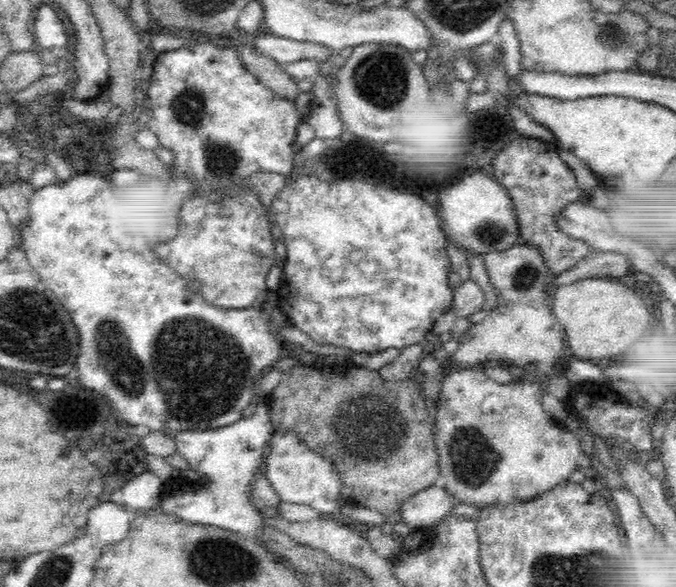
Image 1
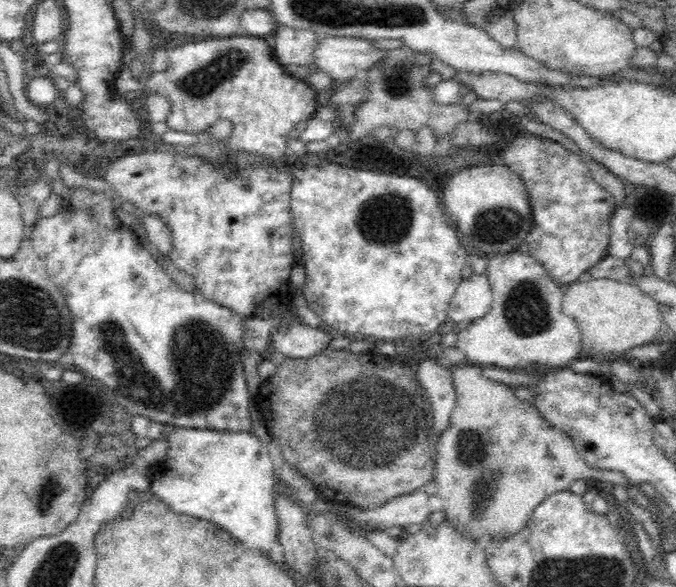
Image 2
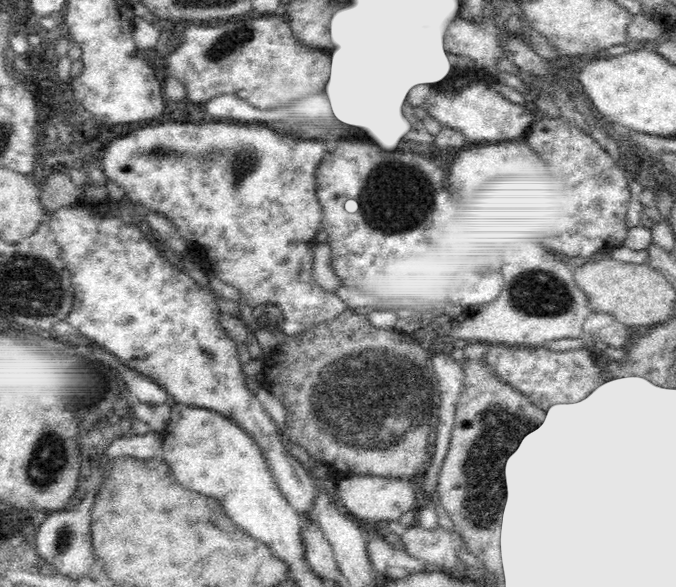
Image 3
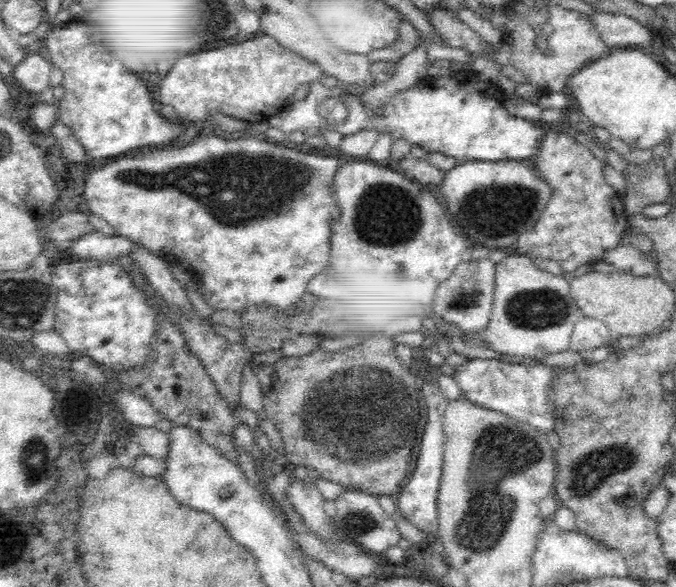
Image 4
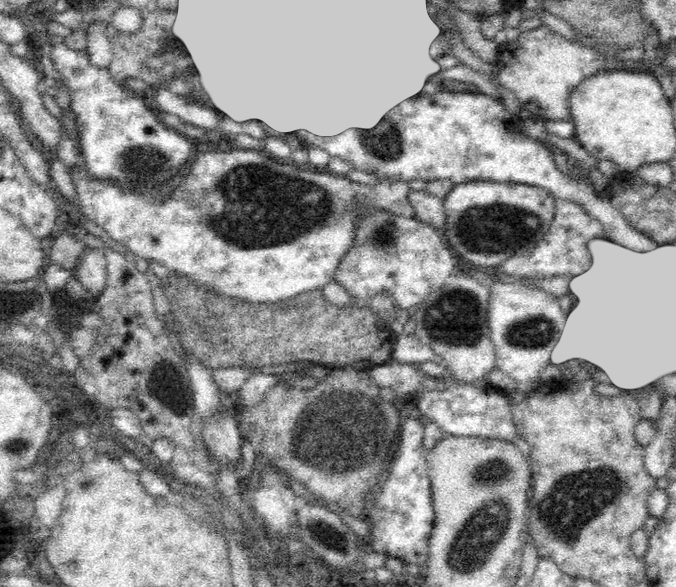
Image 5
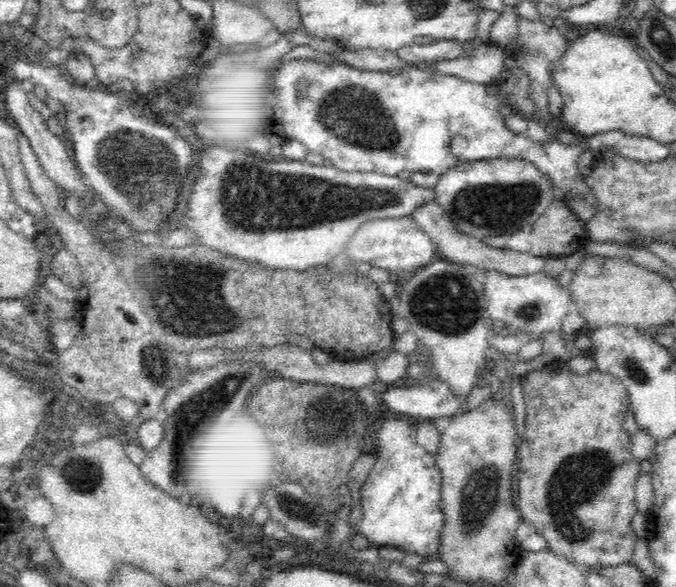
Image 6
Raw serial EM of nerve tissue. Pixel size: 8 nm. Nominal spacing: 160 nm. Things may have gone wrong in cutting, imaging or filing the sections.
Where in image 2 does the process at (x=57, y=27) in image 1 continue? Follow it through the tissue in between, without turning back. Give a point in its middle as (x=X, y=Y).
(x=47, y=24)

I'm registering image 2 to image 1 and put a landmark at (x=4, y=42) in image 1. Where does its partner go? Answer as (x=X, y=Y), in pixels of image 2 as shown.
(x=16, y=32)

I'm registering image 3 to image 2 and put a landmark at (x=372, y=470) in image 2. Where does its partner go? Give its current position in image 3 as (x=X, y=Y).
(x=379, y=451)

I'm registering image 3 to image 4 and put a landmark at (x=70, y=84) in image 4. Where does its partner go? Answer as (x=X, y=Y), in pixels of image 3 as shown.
(x=82, y=61)

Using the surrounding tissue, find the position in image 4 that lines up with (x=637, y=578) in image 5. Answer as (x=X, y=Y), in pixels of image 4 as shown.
(x=656, y=547)

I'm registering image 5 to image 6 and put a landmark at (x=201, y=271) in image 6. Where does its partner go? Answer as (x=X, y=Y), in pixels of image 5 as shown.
(x=212, y=276)

